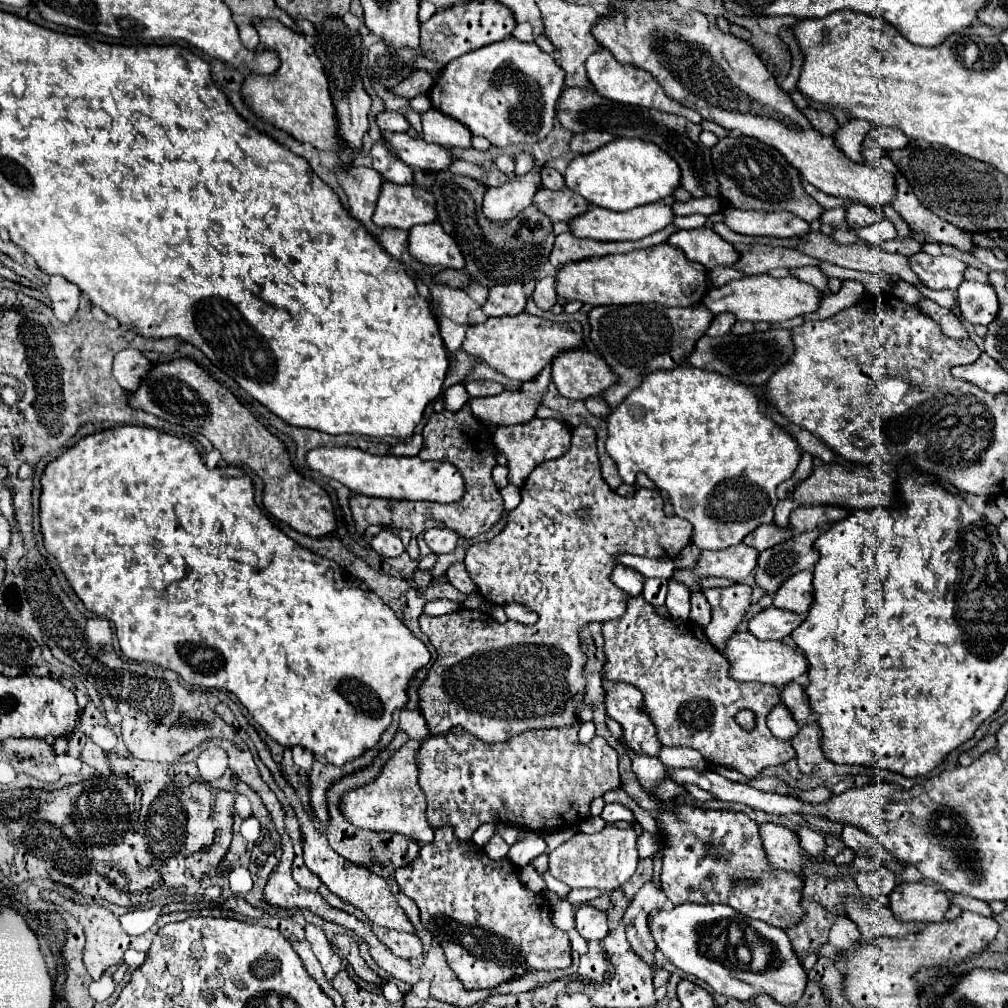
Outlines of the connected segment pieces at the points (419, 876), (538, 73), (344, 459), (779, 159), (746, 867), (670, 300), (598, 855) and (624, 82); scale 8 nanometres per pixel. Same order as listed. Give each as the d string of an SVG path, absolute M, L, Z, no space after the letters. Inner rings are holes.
M441 827L435 831L435 839L427 845L421 847L419 851L419 857L415 861L411 861L409 865L405 867L399 867L395 871L395 879L401 887L401 891L411 897L419 911L421 911L421 921L423 925L433 933L435 939L439 939L441 947L445 949L445 955L447 955L447 961L449 961L449 967L455 971L455 975L459 977L459 981L465 985L465 989L491 989L491 987L497 987L505 981L513 981L515 977L521 977L525 973L531 973L531 971L539 971L539 969L567 969L571 965L571 945L569 945L569 937L565 931L557 929L551 921L551 905L549 901L545 899L545 895L539 895L539 893L533 893L531 889L527 889L521 881L519 881L519 869L505 857L505 859L499 859L499 861L493 861L485 855L485 851L481 847L477 847L473 841L459 841L455 835L453 835L453 829L451 827Z
M507 37L451 61L431 87L431 103L441 113L463 123L473 135L483 135L495 147L523 147L541 141L555 121L555 103L563 91L563 69L535 43Z
M317 447L307 453L307 465L331 479L341 481L353 493L367 497L381 497L391 501L433 501L457 503L465 493L461 473L445 461L423 461L419 457L393 457L371 455L357 447Z
M729 135L721 139L713 151L713 165L721 185L721 195L735 209L755 209L755 211L791 211L811 223L819 219L823 207L817 205L813 197L809 197L801 185L799 171L787 163L787 159L773 147L745 135Z
M667 799L659 803L659 831L663 835L663 893L669 897L673 905L679 903L725 903L735 911L761 919L769 925L789 929L803 919L801 895L803 895L803 879L801 873L781 871L769 865L763 841L759 837L759 825L751 821L745 813L735 811L713 811L699 809L695 805L679 805L677 799Z
M661 243L649 249L637 249L623 255L605 255L605 257L591 257L577 263L569 263L557 271L557 293L565 301L583 301L589 305L629 305L629 303L661 303L667 307L687 307L701 303L703 295L709 291L707 271L701 263L689 261L679 247Z
M607 825L603 831L585 835L575 833L569 841L559 845L555 851L549 853L549 873L559 881L567 883L571 889L575 887L595 887L595 873L597 873L597 887L603 893L619 889L637 869L637 835L633 829L617 829ZM597 869L597 871L595 871Z
M601 47L599 51L595 51L589 59L587 59L587 77L593 83L595 91L601 97L607 97L611 101L617 103L625 103L625 105L637 105L637 107L655 107L659 111L667 111L667 113L677 113L683 115L685 119L693 121L693 123L701 123L701 115L685 105L679 105L679 101L669 99L661 85L651 77L651 73L647 73L645 69L639 69L635 65L619 65L619 61L615 61L615 57L609 53L609 49Z

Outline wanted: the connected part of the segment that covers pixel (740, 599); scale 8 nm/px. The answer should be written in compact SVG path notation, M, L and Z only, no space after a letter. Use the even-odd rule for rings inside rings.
M733 583L731 587L707 589L705 595L713 607L713 621L707 627L707 637L721 651L727 637L737 629L745 609L751 605L751 587Z

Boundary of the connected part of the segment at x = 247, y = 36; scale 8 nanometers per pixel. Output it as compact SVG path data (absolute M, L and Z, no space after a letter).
M251 21L241 23L241 25L239 25L239 33L241 33L241 41L243 41L243 45L245 45L247 49L257 49L257 45L259 45L259 35L257 35L257 29L255 29L255 25L253 25Z

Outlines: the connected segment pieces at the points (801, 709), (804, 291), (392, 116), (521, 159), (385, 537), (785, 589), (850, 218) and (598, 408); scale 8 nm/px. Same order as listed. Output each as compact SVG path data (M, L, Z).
M793 681L791 685L785 685L779 695L781 695L783 705L795 717L795 721L801 721L801 719L805 719L811 713L809 703L807 703L807 697L805 697L805 691L803 691L803 687L799 683Z
M755 275L755 277L745 277L739 281L731 281L725 287L713 289L707 293L705 297L705 305L715 313L723 313L729 311L733 313L739 321L767 321L767 323L781 323L787 319L793 319L797 315L805 315L811 313L815 309L819 309L819 301L821 295L819 291L809 285L803 283L795 277L781 277L781 279L773 279L769 275Z
M383 111L383 113L379 113L377 115L377 125L383 131L391 131L391 133L407 131L409 129L409 121L401 113L395 113L395 111Z
M519 151L519 153L515 155L515 163L517 163L515 173L527 173L529 169L535 167L535 165L533 165L533 155L531 155L531 153L525 153L525 151Z
M383 529L381 533L377 533L371 539L371 547L385 559L387 557L399 557L405 551L405 547L401 543L401 537L391 529Z
M803 571L795 577L783 581L783 585L773 595L773 605L779 609L787 609L799 615L805 615L813 601L813 573Z
M851 203L851 205L847 205L845 213L847 213L847 225L851 225L851 227L873 225L879 219L879 213L875 209L869 209L863 203Z
M595 397L595 399L587 399L585 401L585 407L595 415L595 417L599 417L599 419L607 419L609 417L609 413L613 411L601 397Z

